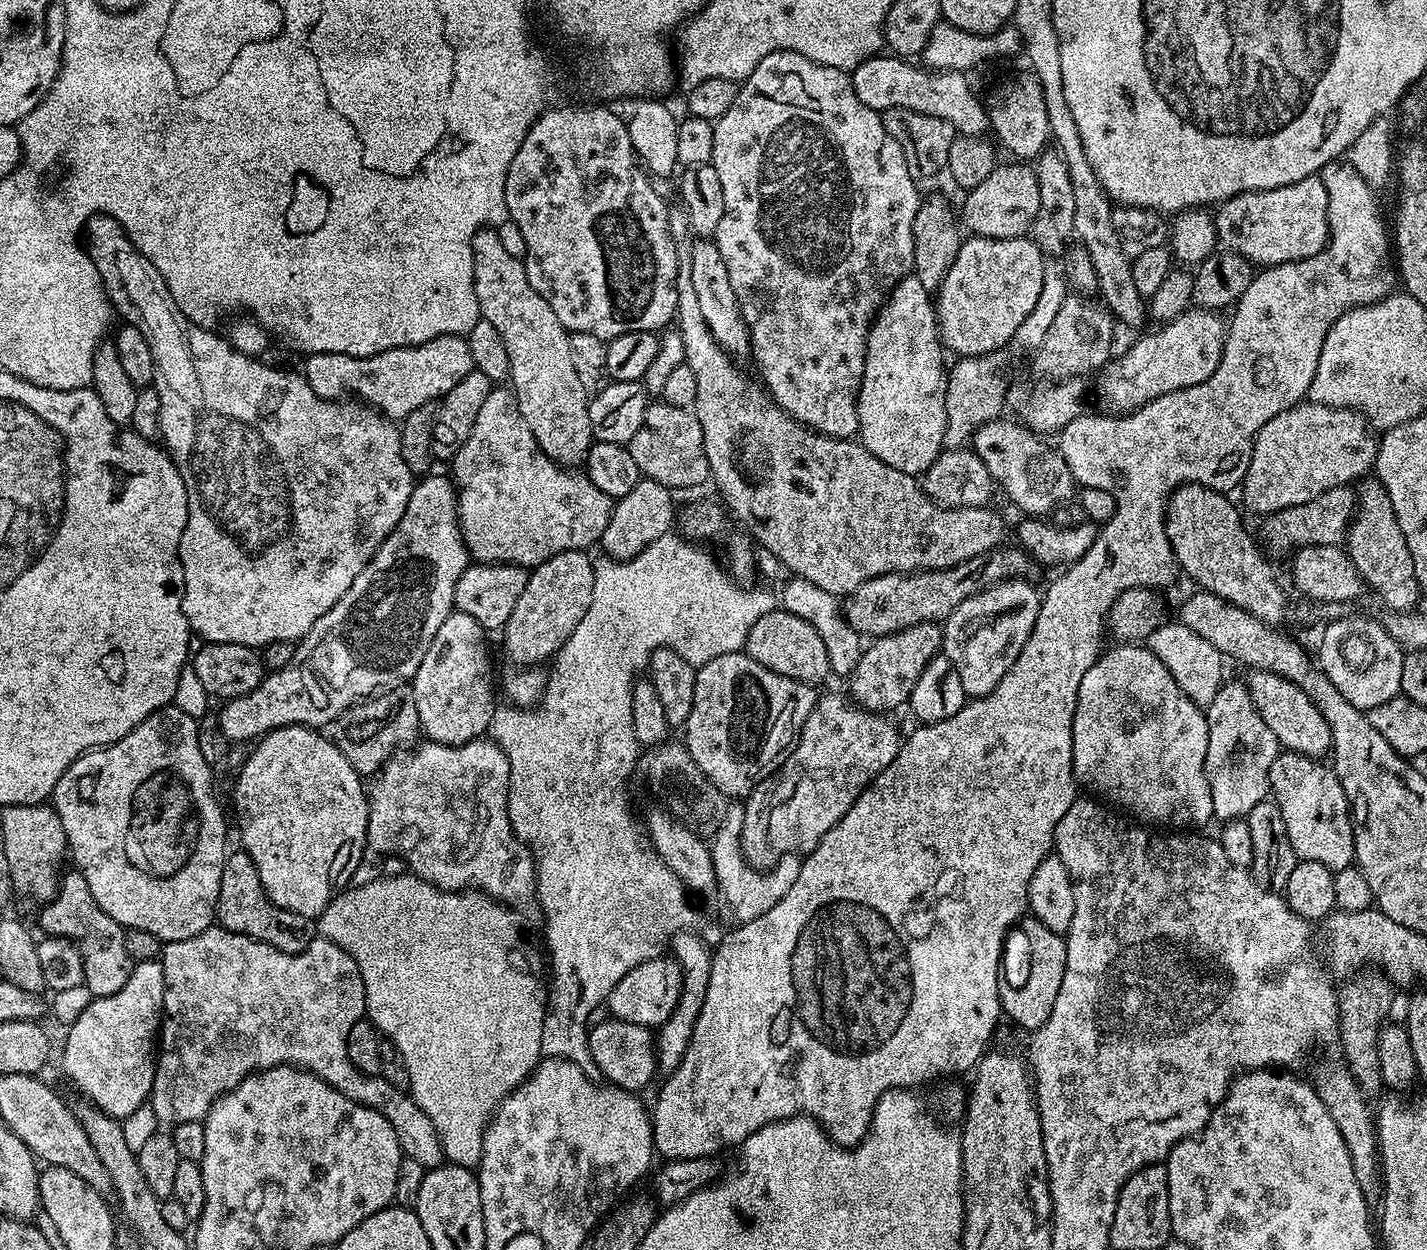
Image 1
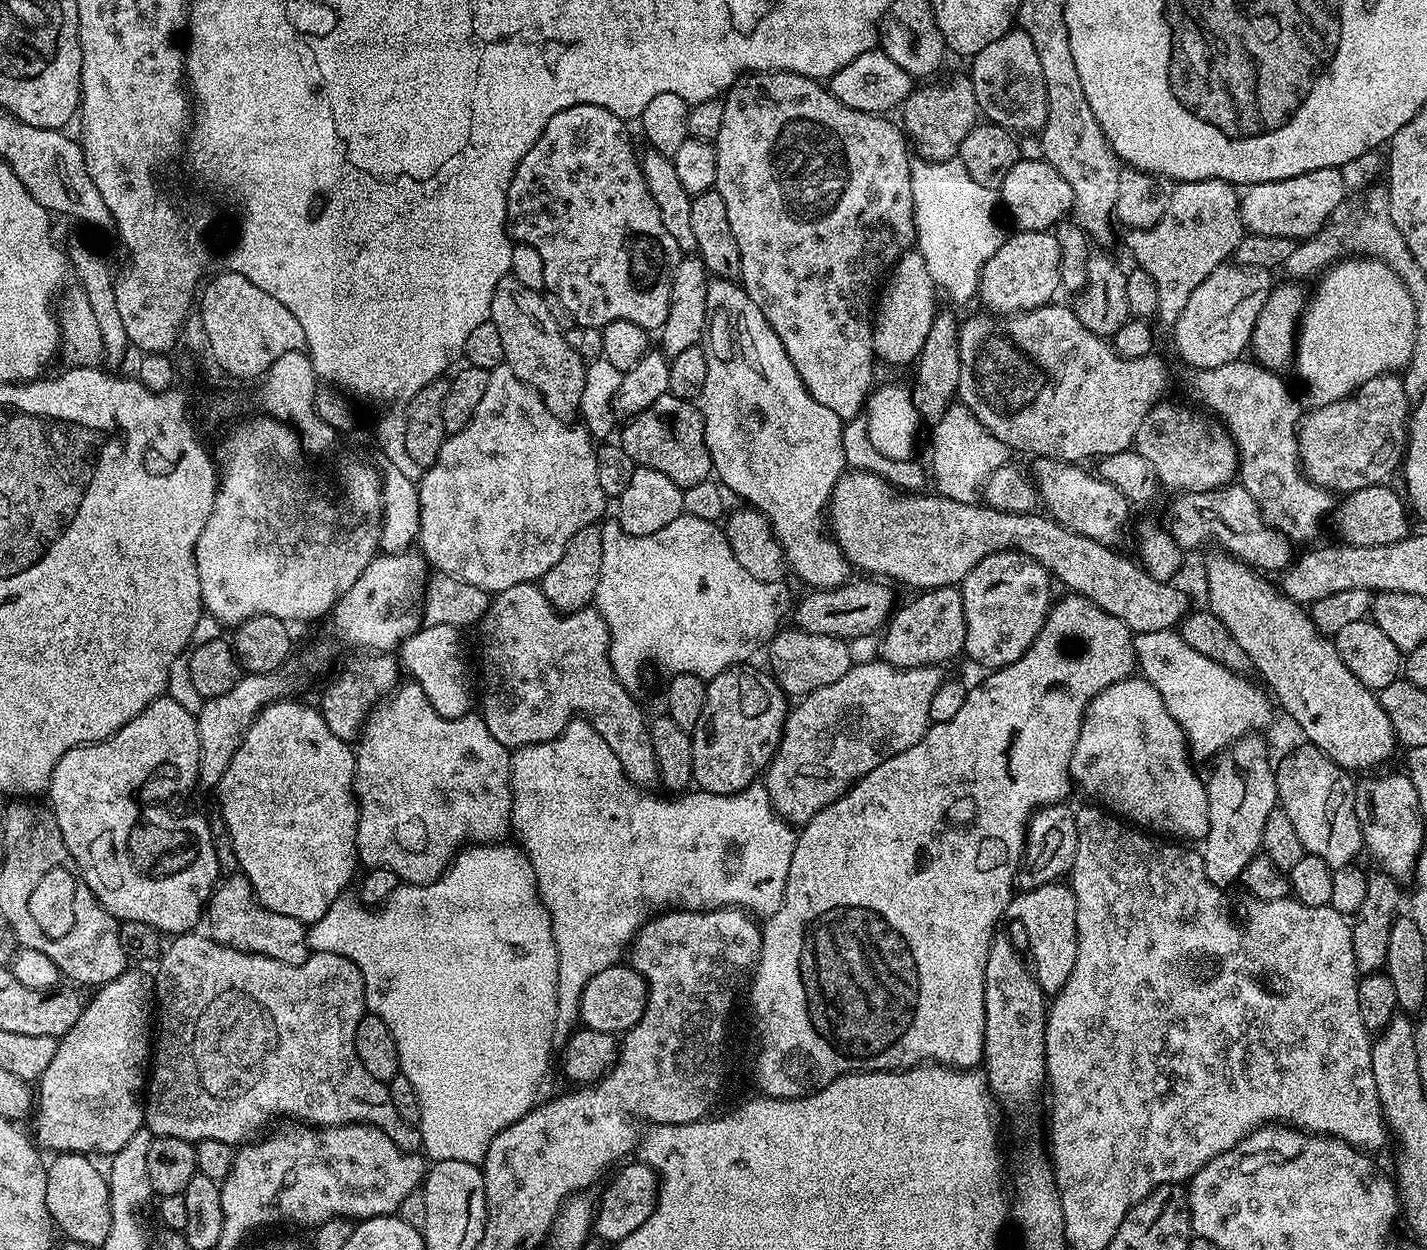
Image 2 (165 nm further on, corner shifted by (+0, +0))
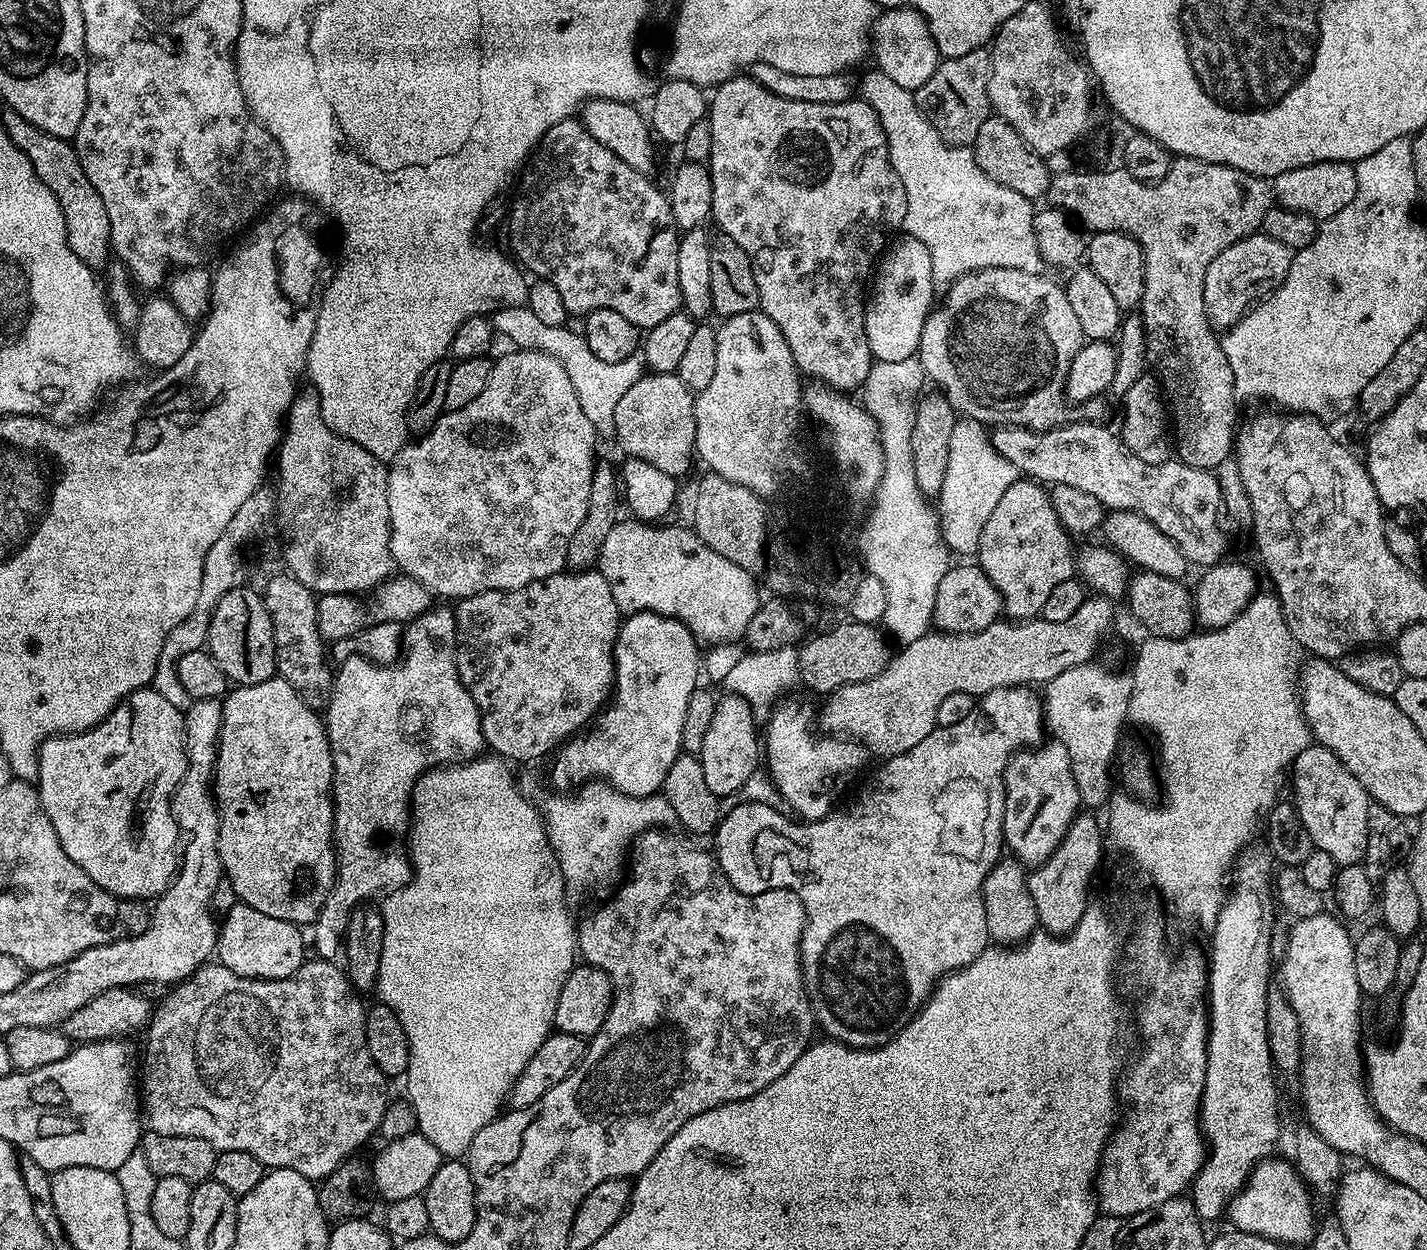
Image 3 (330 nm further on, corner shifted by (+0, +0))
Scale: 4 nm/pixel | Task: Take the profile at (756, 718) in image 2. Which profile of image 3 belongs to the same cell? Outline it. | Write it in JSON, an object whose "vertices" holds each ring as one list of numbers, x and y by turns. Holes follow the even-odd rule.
{"vertices":[[724,694,716,701,714,718,706,729,706,738,702,738,702,750,698,759,702,762,702,771,706,777,706,786,717,798,732,796,741,791,744,783,758,770,756,763,762,760,762,740,756,736,758,720,751,706,740,696]]}

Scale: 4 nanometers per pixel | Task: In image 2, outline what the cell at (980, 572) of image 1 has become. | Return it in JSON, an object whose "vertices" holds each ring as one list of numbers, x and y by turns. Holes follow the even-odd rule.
{"vertices":[[853,579,837,588,809,591,807,593,809,596,802,597,800,605,798,603,795,605,795,627,810,634,834,636,845,642,852,641,862,635,879,633,887,625,894,611,892,592,887,588,889,585,879,579,860,579,864,580]]}

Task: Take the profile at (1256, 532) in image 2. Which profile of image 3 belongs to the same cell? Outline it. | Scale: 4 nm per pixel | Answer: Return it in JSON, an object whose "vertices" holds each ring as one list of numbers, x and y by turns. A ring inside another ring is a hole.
{"vertices":[[1065,422,1059,428,1048,428,1044,432,1000,426,991,433,992,445,1002,458,1006,458,1006,462,1010,462,1010,466,1016,468,1021,477,1031,478,1045,486,1074,486,1074,490,1086,490,1086,494,1094,494,1094,498,1098,498,1105,509,1142,514,1142,518,1154,522,1154,526,1158,526,1158,530,1162,530,1162,534,1166,534,1166,538,1170,538,1170,542,1182,550,1189,565,1211,566,1225,559,1228,540,1224,537,1224,524,1220,521,1220,504,1222,508,1226,497,1215,471,1186,466,1178,458,1165,458,1160,464,1147,464,1124,445,1117,433,1115,436,1110,429,1103,428,1103,423,1072,423]]}

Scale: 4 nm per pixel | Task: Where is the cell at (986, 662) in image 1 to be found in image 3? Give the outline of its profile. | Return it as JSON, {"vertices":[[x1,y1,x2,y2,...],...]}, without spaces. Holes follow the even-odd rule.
{"vertices":[[1018,478,1002,494,986,522,986,530,982,530,978,566,1000,591,1003,611,1007,615,1009,612,1013,621,1039,617,1046,600,1074,576,1074,547,1068,539,1070,533,1058,518,1045,485,1031,478]]}

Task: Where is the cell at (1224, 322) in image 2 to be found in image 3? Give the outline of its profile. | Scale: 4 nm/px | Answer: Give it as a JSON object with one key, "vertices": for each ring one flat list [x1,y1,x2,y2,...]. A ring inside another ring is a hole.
{"vertices":[[1263,230,1234,242,1234,246,1226,246,1226,250,1210,262,1210,270,1206,270,1204,309,1213,329,1234,327,1253,305,1277,288,1290,270,1293,255,1294,250,1290,246,1282,246,1282,242,1270,238]]}

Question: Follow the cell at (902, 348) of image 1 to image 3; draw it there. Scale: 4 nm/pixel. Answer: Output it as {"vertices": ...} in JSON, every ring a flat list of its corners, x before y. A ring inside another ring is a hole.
{"vertices":[[907,234,896,239,887,245,875,269,875,280,864,305,866,338,877,361,898,360,917,355,922,330,928,321,929,312,934,307,932,291,937,291,938,288,932,281,930,250,926,250,921,240]]}

